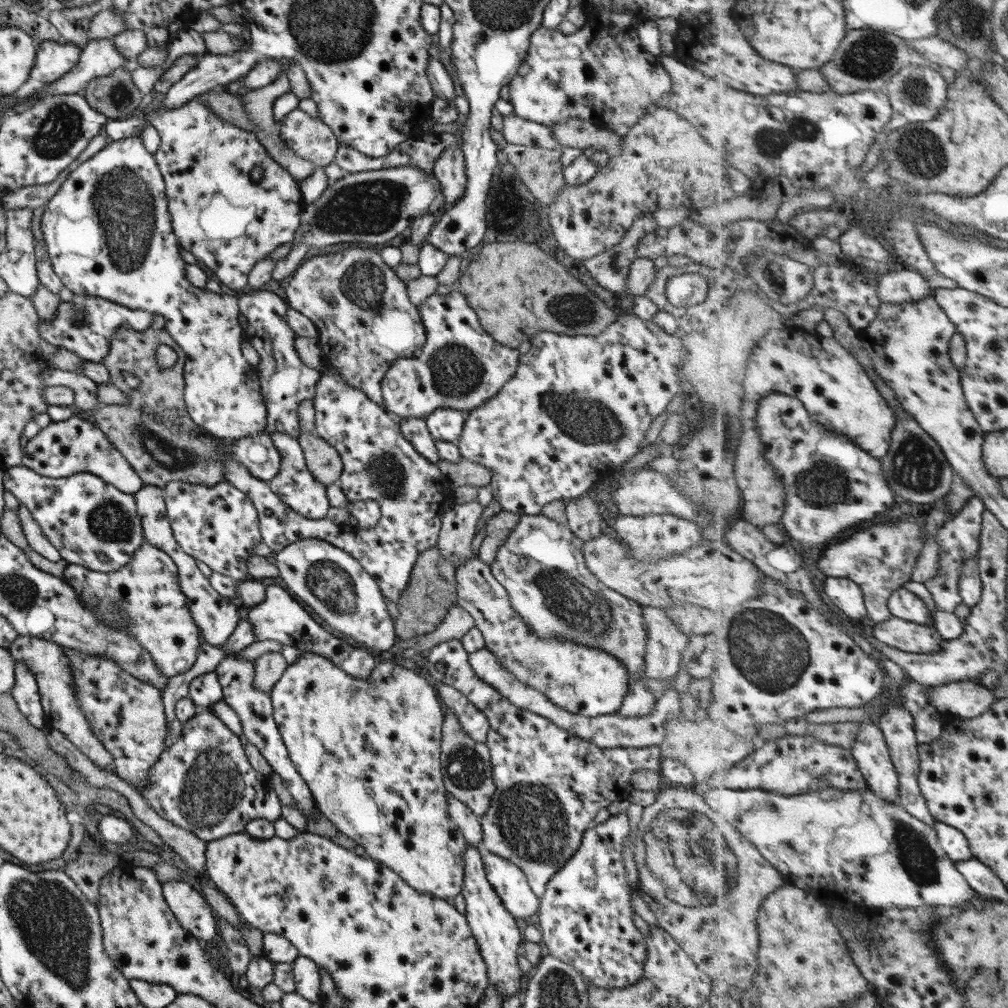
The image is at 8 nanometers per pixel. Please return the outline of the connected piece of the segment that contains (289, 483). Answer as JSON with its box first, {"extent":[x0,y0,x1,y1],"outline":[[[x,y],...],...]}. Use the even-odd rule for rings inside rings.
{"extent":[268,432,330,518],"outline":[[[274,432],[270,436],[280,453],[281,460],[278,474],[272,481],[268,482],[272,493],[276,494],[276,497],[285,502],[289,508],[292,508],[297,514],[305,518],[325,518],[330,508],[326,493],[327,488],[322,483],[317,482],[313,478],[313,474],[308,470],[298,439],[282,432]]]}

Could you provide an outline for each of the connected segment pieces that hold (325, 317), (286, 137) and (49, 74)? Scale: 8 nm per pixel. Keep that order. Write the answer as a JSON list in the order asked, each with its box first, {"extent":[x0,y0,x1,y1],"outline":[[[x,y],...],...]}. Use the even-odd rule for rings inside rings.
[{"extent":[285,247,427,409],"outline":[[[354,247],[315,255],[306,260],[293,272],[285,288],[289,308],[308,317],[318,330],[316,337],[322,359],[322,366],[318,368],[320,374],[326,373],[328,369],[336,369],[336,373],[340,373],[348,385],[366,393],[368,399],[382,409],[386,409],[380,388],[384,373],[396,359],[413,358],[427,341],[419,309],[410,301],[406,285],[407,282],[395,274],[394,268],[384,263],[381,254],[372,249]]]},{"extent":[278,109,339,167],"outline":[[[294,109],[278,120],[279,138],[298,157],[313,162],[316,167],[332,163],[339,143],[331,128],[303,110]]]},{"extent":[21,41,82,94],"outline":[[[53,41],[38,43],[36,62],[21,92],[30,94],[49,83],[57,82],[78,64],[82,49],[76,44],[58,44]]]}]

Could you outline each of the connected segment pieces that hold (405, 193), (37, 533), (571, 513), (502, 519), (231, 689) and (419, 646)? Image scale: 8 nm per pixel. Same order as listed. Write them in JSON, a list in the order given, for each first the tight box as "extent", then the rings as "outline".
[{"extent":[299,166,446,248],"outline":[[[414,166],[347,173],[338,182],[329,184],[316,202],[305,204],[300,212],[299,228],[302,242],[308,248],[340,242],[382,244],[404,232],[416,218],[426,213],[440,213],[446,206],[436,177]]]},{"extent":[17,504,61,562],"outline":[[[20,504],[17,510],[17,516],[21,528],[26,536],[28,545],[38,552],[43,558],[51,562],[59,562],[61,555],[58,550],[47,540],[47,536],[42,532],[40,526],[34,521],[32,514],[28,511],[26,506]]]},{"extent":[565,493,605,543],"outline":[[[587,493],[571,500],[565,510],[566,526],[584,543],[602,534],[605,522],[598,512],[598,506],[587,496]]]},{"extent":[477,511,521,565],"outline":[[[501,511],[488,521],[487,534],[484,536],[477,558],[490,565],[496,559],[498,548],[504,544],[508,534],[520,523],[521,516]]]},{"extent":[217,658,322,819],"outline":[[[233,658],[232,661],[223,663],[217,671],[219,671],[219,681],[223,690],[222,700],[230,705],[232,710],[238,713],[244,736],[246,736],[250,744],[254,744],[254,746],[260,750],[262,756],[272,767],[273,772],[282,778],[283,783],[294,798],[294,806],[296,806],[302,814],[306,814],[308,819],[309,817],[313,818],[317,813],[322,813],[318,810],[306,781],[290,761],[289,752],[282,740],[278,725],[273,718],[271,695],[266,692],[260,692],[260,690],[256,690],[253,686],[255,673],[254,662],[236,662]]]},{"extent":[403,605,476,659],"outline":[[[452,605],[448,614],[446,614],[446,618],[434,629],[434,632],[416,636],[415,646],[405,649],[403,657],[411,659],[418,652],[430,649],[436,646],[437,643],[460,639],[468,630],[474,627],[476,627],[474,618],[460,605]]]}]

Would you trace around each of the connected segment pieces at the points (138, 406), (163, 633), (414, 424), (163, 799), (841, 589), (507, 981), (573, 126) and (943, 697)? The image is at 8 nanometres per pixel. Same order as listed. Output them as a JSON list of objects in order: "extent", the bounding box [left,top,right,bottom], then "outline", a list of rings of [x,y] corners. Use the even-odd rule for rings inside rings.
[{"extent":[95,325,234,489],"outline":[[[124,325],[120,326],[116,332],[114,333],[114,336],[112,338],[112,341],[110,341],[110,350],[109,353],[106,354],[104,360],[102,360],[102,364],[108,369],[108,372],[110,373],[110,382],[112,385],[116,386],[116,388],[119,388],[122,390],[122,392],[128,394],[128,404],[120,404],[120,405],[103,405],[103,408],[100,410],[96,410],[95,412],[95,420],[96,424],[99,427],[102,432],[106,435],[106,438],[112,444],[116,447],[116,450],[119,450],[120,453],[124,455],[124,458],[132,465],[132,469],[136,471],[136,474],[140,475],[140,478],[142,478],[142,481],[146,485],[156,486],[160,489],[163,489],[167,486],[168,482],[188,482],[195,485],[202,485],[202,486],[215,486],[216,483],[220,482],[226,482],[224,477],[224,464],[222,464],[222,458],[220,458],[220,454],[218,454],[218,451],[222,453],[230,453],[230,455],[234,456],[234,452],[232,452],[232,444],[230,442],[224,441],[219,438],[212,438],[210,436],[209,432],[200,432],[200,426],[198,426],[189,415],[189,412],[186,408],[186,403],[183,397],[184,391],[185,391],[185,380],[183,377],[184,372],[184,365],[185,365],[185,352],[180,348],[180,346],[177,345],[177,342],[168,334],[166,328],[153,329],[152,326],[146,330],[137,331],[133,328],[130,328],[130,326],[127,326],[125,328]],[[166,344],[166,346],[170,346],[172,350],[175,350],[177,352],[177,361],[172,365],[171,367],[160,367],[158,366],[158,361],[156,361],[156,346]],[[122,372],[132,372],[134,376],[138,376],[141,380],[140,386],[138,388],[130,388],[124,381],[124,376],[122,375]]]},{"extent":[62,543,202,678],"outline":[[[143,543],[130,563],[108,573],[68,563],[62,579],[88,602],[116,608],[126,631],[148,650],[166,678],[186,672],[198,658],[202,636],[190,615],[188,598],[180,590],[178,568],[170,556],[156,546]]]},{"extent":[399,417,441,465],"outline":[[[408,417],[399,422],[404,438],[416,449],[420,456],[424,456],[428,462],[438,465],[441,456],[436,450],[436,441],[428,430],[424,418]]]},{"extent":[136,708,282,841],"outline":[[[210,708],[198,709],[192,718],[182,725],[182,734],[157,764],[148,772],[146,786],[136,786],[136,791],[162,818],[196,834],[205,841],[213,841],[228,834],[244,833],[249,821],[266,819],[273,823],[282,816],[282,805],[268,776],[255,770],[248,762],[239,735],[231,731]]]},{"extent":[825,577,870,621],"outline":[[[827,577],[825,592],[848,617],[856,621],[870,619],[867,596],[863,587],[855,580]]]},{"extent":[461,845,524,1000],"outline":[[[467,845],[463,854],[464,883],[462,883],[461,894],[466,904],[465,915],[472,935],[480,947],[480,953],[487,964],[489,986],[498,986],[507,1000],[507,998],[511,998],[512,994],[520,992],[520,981],[524,976],[517,962],[518,953],[521,952],[524,941],[522,922],[508,912],[508,909],[502,904],[502,899],[488,882],[478,847]]]},{"extent":[550,117,622,156],"outline":[[[578,117],[568,118],[568,120],[566,122],[562,122],[562,124],[550,126],[550,129],[555,140],[562,147],[572,147],[572,149],[580,149],[583,152],[586,149],[591,149],[592,151],[606,152],[606,154],[609,154],[610,156],[620,156],[620,154],[622,154],[622,138],[613,134],[610,130],[605,130],[593,125],[590,121],[583,121]]]},{"extent":[932,681,996,718],"outline":[[[977,681],[954,682],[932,689],[932,702],[947,716],[978,718],[996,701],[992,688]]]}]

